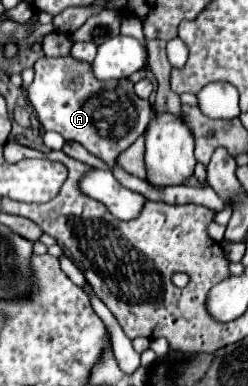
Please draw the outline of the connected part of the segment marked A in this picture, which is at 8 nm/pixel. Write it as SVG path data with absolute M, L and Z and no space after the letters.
M41 56L35 62L35 80L27 88L27 98L29 104L35 108L39 122L45 130L53 130L61 134L65 140L73 140L83 148L87 148L93 156L97 156L111 168L113 176L121 184L125 184L125 188L145 196L147 200L169 202L169 204L197 202L197 204L205 204L205 208L213 208L213 212L225 208L223 200L209 186L207 188L193 188L193 186L153 188L149 186L149 182L139 180L117 166L119 154L127 150L147 130L151 118L151 102L135 94L131 80L127 78L97 80L89 62L81 62L71 56L57 56L57 58Z

